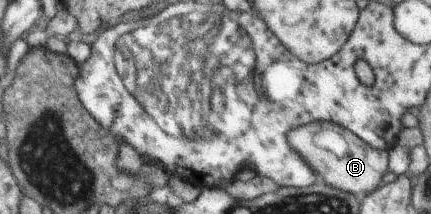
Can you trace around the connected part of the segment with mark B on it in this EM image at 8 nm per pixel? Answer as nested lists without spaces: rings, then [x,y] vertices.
[[[311,122],[310,124],[306,124],[306,126],[296,128],[294,132],[290,132],[289,146],[294,146],[294,150],[298,150],[304,156],[304,160],[320,174],[320,179],[323,179],[328,185],[348,192],[348,194],[354,194],[358,198],[368,196],[376,188],[380,188],[382,184],[386,184],[382,182],[382,178],[384,178],[384,173],[390,172],[389,150],[378,150],[378,148],[367,144],[354,132],[333,122]]]

